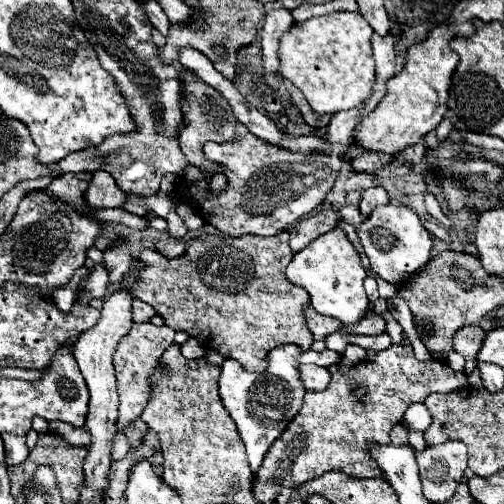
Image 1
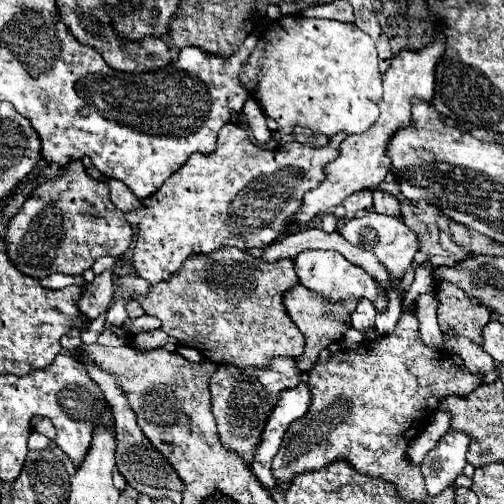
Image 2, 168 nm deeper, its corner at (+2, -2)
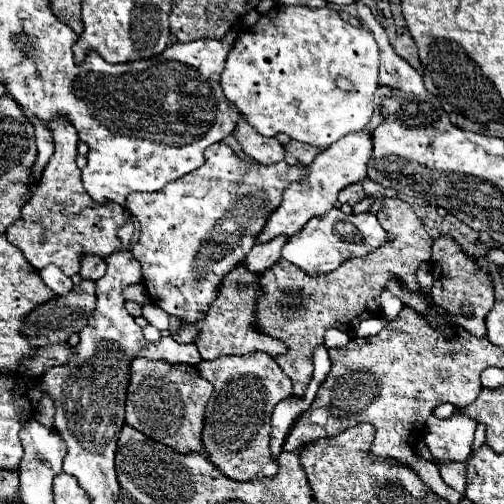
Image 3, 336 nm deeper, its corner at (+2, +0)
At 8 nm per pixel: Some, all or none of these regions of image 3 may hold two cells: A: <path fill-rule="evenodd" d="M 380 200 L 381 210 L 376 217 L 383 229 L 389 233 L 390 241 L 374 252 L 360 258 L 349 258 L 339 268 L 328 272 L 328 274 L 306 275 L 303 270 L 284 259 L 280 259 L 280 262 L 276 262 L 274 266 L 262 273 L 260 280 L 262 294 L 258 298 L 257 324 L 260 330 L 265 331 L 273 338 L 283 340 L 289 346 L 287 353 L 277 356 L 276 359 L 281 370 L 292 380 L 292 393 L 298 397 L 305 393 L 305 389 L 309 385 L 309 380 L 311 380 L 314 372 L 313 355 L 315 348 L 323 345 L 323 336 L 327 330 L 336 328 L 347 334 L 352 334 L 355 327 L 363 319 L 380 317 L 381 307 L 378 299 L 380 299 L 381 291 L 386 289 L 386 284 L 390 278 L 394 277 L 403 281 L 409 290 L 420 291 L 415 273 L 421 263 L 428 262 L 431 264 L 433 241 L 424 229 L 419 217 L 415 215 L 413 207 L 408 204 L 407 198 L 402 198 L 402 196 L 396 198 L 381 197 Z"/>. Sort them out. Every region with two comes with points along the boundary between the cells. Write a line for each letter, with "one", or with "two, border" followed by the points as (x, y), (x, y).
A: one

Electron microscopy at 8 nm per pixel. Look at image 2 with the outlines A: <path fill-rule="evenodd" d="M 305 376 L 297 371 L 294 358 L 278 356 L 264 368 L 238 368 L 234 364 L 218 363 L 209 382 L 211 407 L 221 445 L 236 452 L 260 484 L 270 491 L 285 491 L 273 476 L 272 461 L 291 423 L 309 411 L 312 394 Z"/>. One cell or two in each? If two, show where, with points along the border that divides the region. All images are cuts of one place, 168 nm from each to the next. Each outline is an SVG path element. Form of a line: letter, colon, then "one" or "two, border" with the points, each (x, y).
A: two, border (304, 382), (284, 389), (278, 395), (260, 433), (250, 466)

